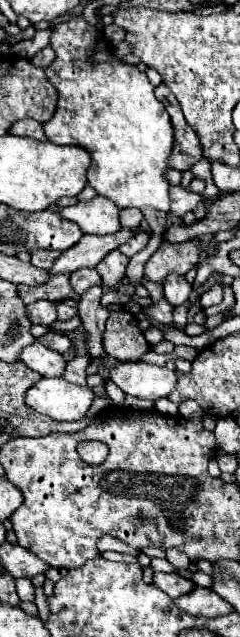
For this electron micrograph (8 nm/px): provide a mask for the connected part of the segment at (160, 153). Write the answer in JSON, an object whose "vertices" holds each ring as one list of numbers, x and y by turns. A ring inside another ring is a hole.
{"vertices":[[83,16,59,22,51,34,49,46,55,50,55,60,45,68,45,76,57,88,59,104,53,118,43,124,47,140,53,144,73,144,85,148,91,154,91,168,87,170,89,186,101,196,109,196,119,208,153,206,155,210,169,212,169,184,163,172,167,170,167,158,173,146,173,128,169,114,155,98,153,86,149,84,145,72,109,52,111,48,103,32,83,20]]}

